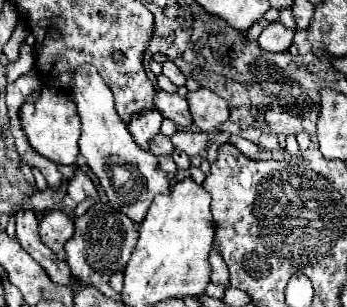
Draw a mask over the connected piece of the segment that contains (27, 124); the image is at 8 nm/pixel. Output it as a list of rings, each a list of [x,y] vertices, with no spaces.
[[[43,86],[43,92],[37,102],[21,106],[21,126],[29,144],[41,156],[49,158],[55,164],[75,164],[79,156],[77,140],[81,134],[81,120],[79,120],[73,100],[67,94],[63,92],[57,94],[57,90]]]

